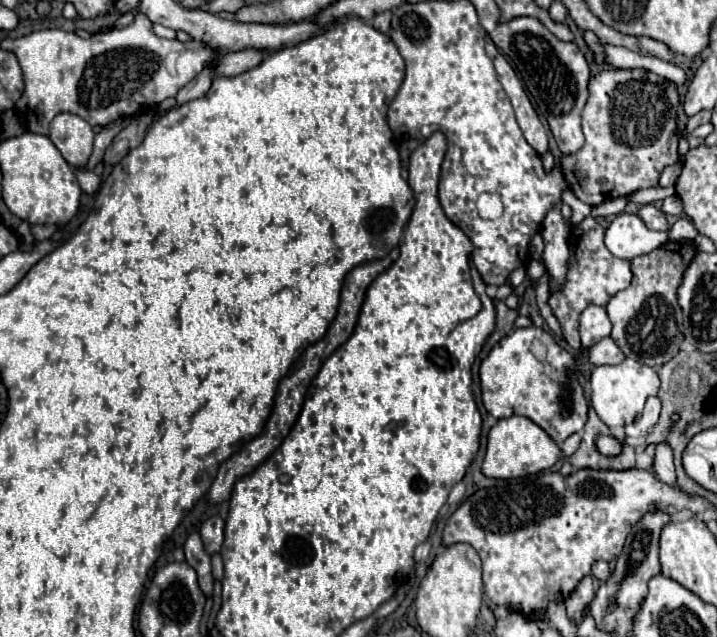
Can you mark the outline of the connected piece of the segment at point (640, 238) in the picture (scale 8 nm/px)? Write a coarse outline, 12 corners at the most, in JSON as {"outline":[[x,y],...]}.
{"outline":[[629,213],[605,231],[607,249],[635,259],[663,247],[665,231],[651,231]]}

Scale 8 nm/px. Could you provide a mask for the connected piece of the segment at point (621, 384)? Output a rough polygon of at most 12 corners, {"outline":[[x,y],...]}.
{"outline":[[633,359],[599,365],[591,405],[607,427],[629,425],[657,373]]}

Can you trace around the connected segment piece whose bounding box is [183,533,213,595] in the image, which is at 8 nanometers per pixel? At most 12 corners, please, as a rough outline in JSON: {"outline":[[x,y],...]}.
{"outline":[[199,533],[185,541],[185,559],[205,595],[213,591],[211,557]]}

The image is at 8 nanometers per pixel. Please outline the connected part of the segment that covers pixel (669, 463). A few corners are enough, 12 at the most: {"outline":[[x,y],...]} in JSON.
{"outline":[[655,447],[655,477],[675,485],[671,447]]}

